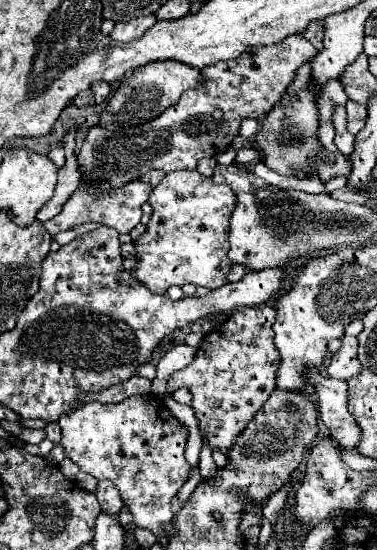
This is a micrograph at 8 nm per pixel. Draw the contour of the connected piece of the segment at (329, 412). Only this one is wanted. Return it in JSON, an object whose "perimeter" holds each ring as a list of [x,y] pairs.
{"perimeter":[[[315,373],[311,377],[311,387],[321,399],[319,415],[329,429],[329,435],[337,439],[345,449],[357,453],[361,431],[347,411],[347,381],[321,377],[321,373]]]}

